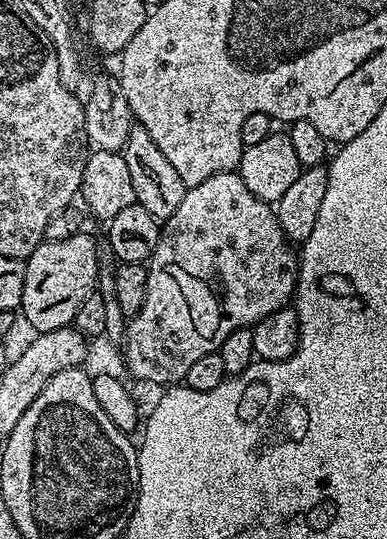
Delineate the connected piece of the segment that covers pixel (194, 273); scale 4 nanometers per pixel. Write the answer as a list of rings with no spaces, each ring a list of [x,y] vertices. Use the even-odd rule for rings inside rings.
[[[236,171],[218,173],[214,177],[206,177],[202,185],[194,185],[185,190],[182,197],[182,205],[174,209],[174,213],[163,220],[160,228],[160,240],[154,249],[151,259],[146,264],[148,268],[148,280],[146,281],[146,301],[142,301],[142,309],[138,309],[136,315],[131,316],[127,324],[127,335],[122,342],[124,359],[128,362],[128,371],[136,379],[144,383],[164,383],[163,385],[179,384],[190,373],[190,365],[198,361],[198,357],[206,357],[206,353],[214,353],[220,350],[222,341],[234,333],[234,329],[252,327],[262,317],[270,317],[270,313],[278,313],[278,309],[289,306],[296,294],[296,272],[298,270],[298,251],[286,238],[284,230],[276,216],[273,204],[263,203],[250,189],[246,189],[246,181]]]

